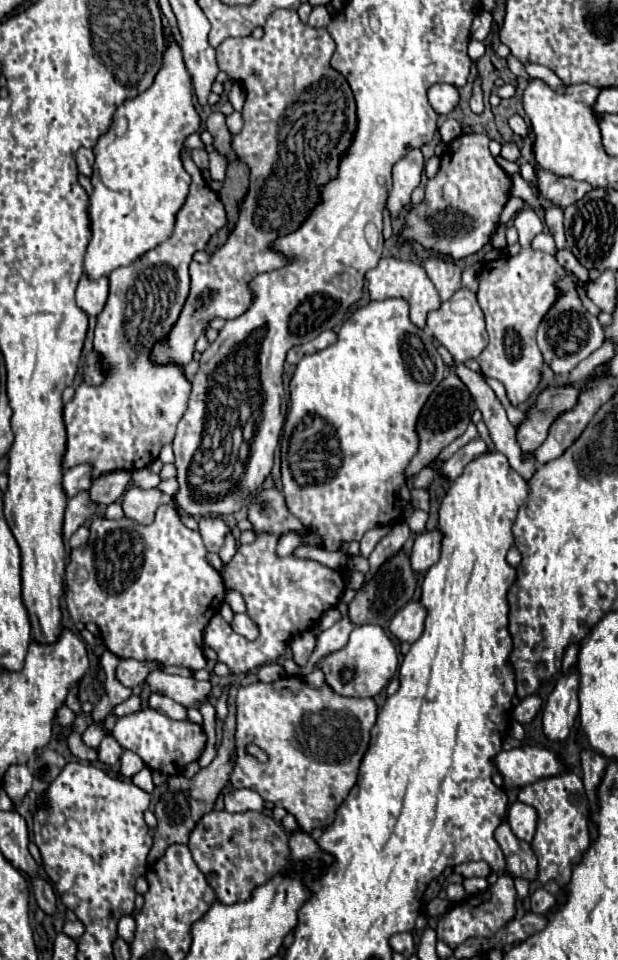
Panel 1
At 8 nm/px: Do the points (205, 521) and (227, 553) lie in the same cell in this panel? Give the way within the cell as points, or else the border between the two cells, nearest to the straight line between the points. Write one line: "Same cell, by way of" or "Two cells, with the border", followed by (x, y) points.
Two cells, with the border (218, 553), (220, 551), (220, 548), (222, 547), (223, 541), (225, 540), (226, 534), (229, 531), (233, 530)

